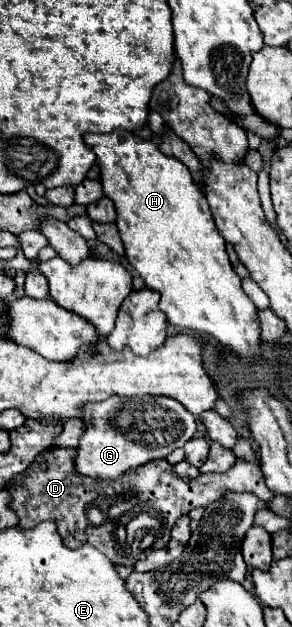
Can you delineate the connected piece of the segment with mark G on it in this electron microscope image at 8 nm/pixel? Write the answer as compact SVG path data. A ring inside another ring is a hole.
M110 396L104 402L84 408L86 434L80 438L76 470L92 478L120 478L126 470L138 468L150 460L166 458L196 432L196 420L180 402L166 396Z

